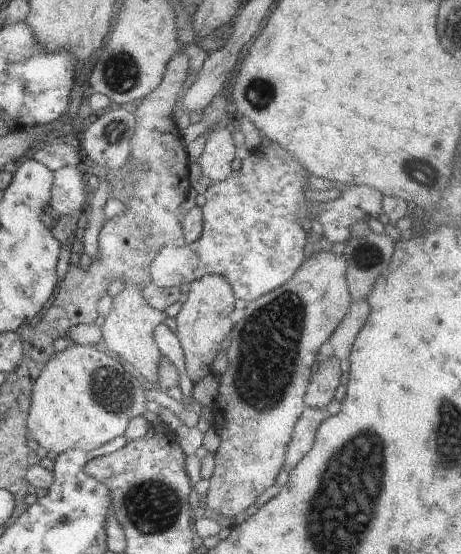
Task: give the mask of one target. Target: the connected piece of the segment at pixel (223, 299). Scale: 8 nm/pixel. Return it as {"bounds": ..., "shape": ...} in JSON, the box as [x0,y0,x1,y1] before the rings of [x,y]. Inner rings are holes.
{"bounds":[176,275,236,384],"shape":[[[218,275],[203,276],[193,282],[188,293],[187,302],[176,316],[176,335],[183,349],[187,376],[195,384],[210,372],[210,365],[221,350],[221,341],[228,338],[234,327],[231,313],[236,310],[236,299],[231,286]]]}

